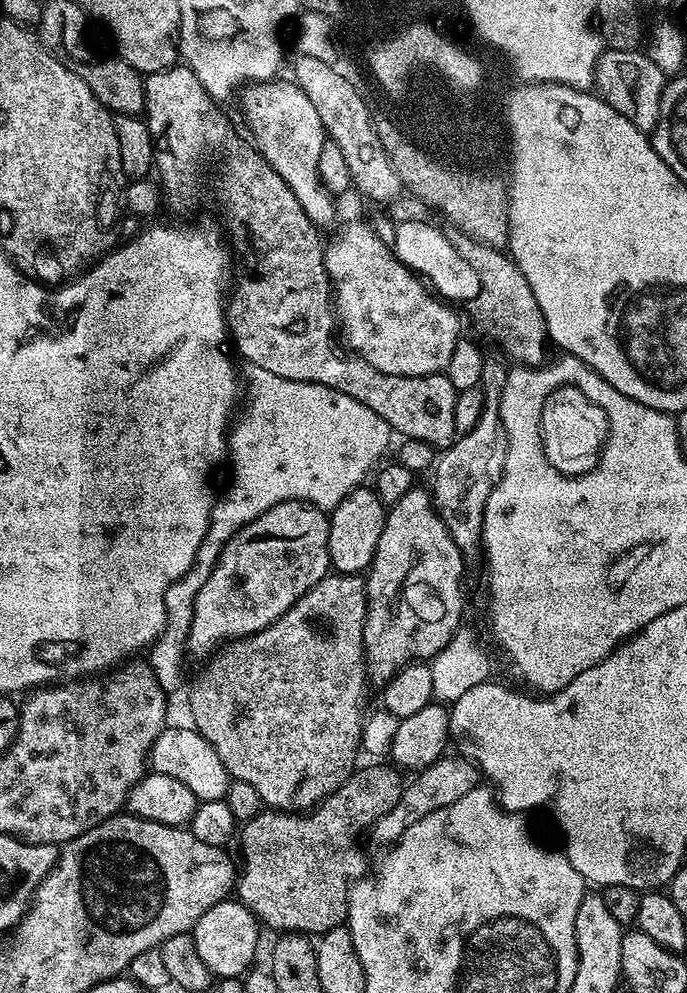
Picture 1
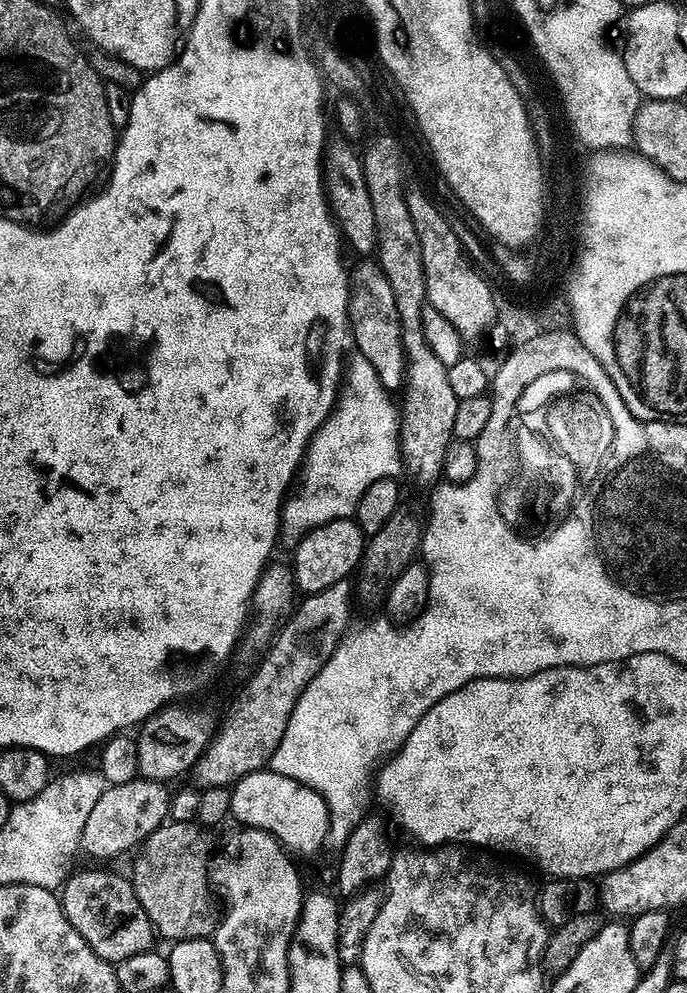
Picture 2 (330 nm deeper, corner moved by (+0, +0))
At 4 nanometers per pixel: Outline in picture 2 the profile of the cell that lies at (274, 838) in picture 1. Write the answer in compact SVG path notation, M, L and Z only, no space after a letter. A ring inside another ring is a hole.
M172 820L151 832L135 853L136 865L130 873L132 888L150 918L155 935L165 936L168 942L202 940L213 935L214 896L206 879L210 863L207 834L196 822Z

